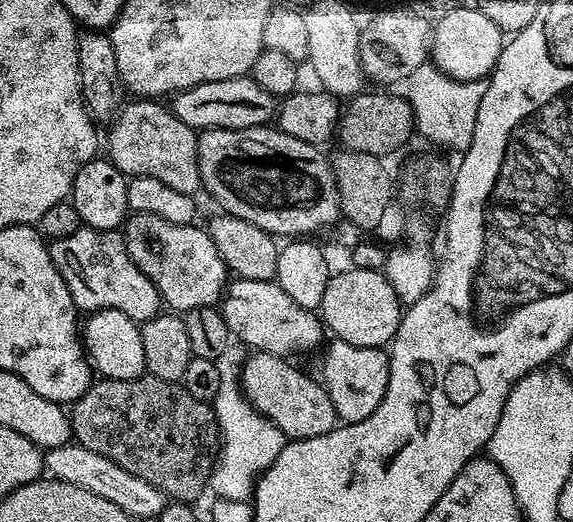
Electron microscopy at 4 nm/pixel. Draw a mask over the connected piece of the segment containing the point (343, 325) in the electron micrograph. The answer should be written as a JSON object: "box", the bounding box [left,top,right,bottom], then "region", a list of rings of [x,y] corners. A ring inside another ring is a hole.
{"box":[319,266,403,348],"region":[[[352,266],[346,272],[330,275],[327,290],[323,290],[323,302],[319,309],[324,327],[334,333],[336,339],[351,342],[351,346],[385,348],[399,330],[403,315],[401,299],[395,294],[389,279],[381,270],[363,270]]]}

